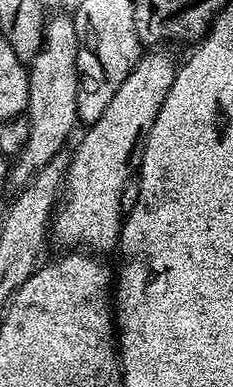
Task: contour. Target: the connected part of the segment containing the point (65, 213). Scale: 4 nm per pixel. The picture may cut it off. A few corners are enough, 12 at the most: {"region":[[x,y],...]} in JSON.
{"region":[[147,49],[70,154],[49,228],[114,252],[121,189],[175,80]]}

